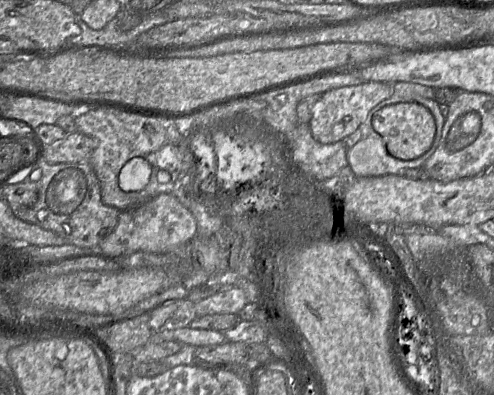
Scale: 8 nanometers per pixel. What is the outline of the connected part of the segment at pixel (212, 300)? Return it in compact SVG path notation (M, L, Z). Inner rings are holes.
M240 287L223 289L195 302L196 317L208 314L238 314L247 303L246 293Z

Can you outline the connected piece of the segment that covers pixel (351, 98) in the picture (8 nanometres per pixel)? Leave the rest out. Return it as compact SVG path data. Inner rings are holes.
M364 82L323 93L311 109L309 127L314 140L320 144L333 144L355 132L372 109L391 96L392 85L394 84Z

